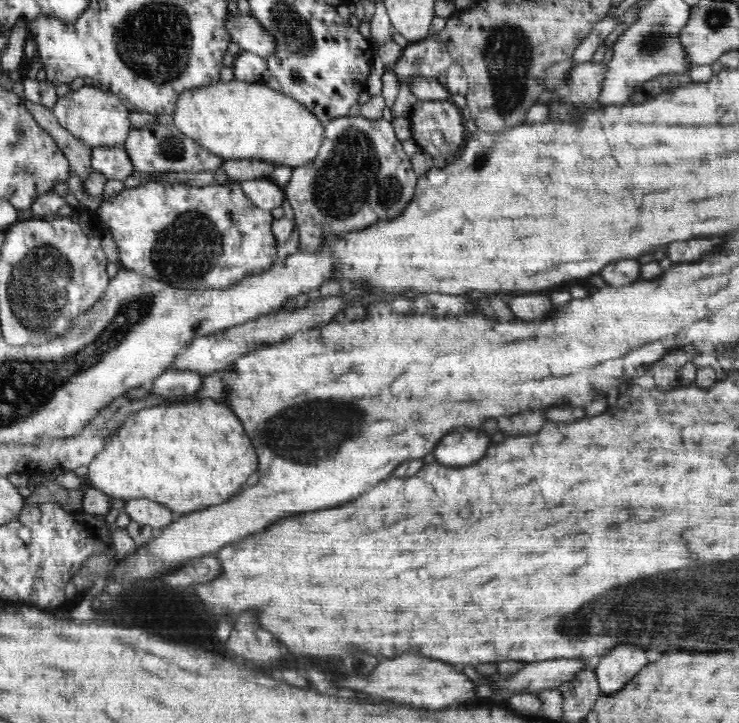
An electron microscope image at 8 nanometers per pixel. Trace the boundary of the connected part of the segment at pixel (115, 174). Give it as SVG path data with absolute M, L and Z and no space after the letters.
M125 145L94 147L91 149L90 166L107 180L124 181L134 172Z

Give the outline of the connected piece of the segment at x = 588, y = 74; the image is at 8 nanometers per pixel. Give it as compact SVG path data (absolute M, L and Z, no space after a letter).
M607 59L598 64L590 61L573 66L569 70L570 78L566 80L566 84L558 86L558 89L553 92L546 89L536 103L566 101L576 108L588 108L599 100L599 92L602 91L601 87L608 68Z

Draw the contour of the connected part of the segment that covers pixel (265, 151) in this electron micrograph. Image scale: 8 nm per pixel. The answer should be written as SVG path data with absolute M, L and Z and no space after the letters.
M238 80L187 91L172 114L174 126L206 152L223 160L260 160L266 164L301 167L316 158L325 124L298 100L264 84Z

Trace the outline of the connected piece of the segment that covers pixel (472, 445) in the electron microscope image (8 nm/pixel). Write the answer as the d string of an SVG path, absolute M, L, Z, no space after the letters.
M456 427L443 435L432 451L436 462L448 467L470 466L478 462L487 450L490 440L486 434L470 428Z

